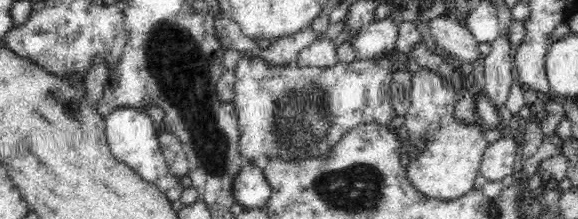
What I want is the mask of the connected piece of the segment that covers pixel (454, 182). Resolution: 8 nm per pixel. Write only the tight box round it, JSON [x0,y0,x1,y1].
[404,69,489,200]

